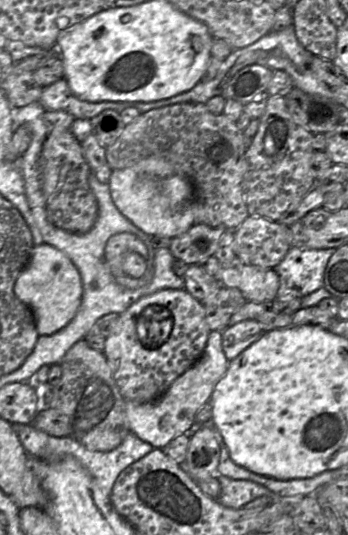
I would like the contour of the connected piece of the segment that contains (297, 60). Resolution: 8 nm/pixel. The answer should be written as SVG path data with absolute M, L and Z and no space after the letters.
M293 25L280 30L278 32L270 32L253 44L240 49L233 49L233 51L225 58L216 76L208 82L198 82L192 89L176 96L151 101L151 102L137 102L137 105L132 106L141 113L149 110L158 109L177 103L203 103L205 104L210 98L221 95L224 87L230 79L242 68L258 64L271 70L283 70L287 72L294 83L294 87L302 90L305 93L326 97L332 99L332 89L311 69L311 63L314 55L306 50L298 41Z

